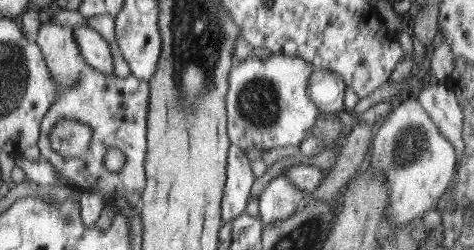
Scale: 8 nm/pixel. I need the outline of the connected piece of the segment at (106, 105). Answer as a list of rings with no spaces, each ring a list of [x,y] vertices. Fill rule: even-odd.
[[[54,20],[42,23],[38,28],[35,41],[42,48],[42,54],[52,73],[52,78],[60,87],[59,98],[52,103],[51,110],[42,119],[39,150],[41,157],[49,161],[57,177],[80,191],[97,191],[103,199],[125,197],[133,193],[140,195],[146,187],[146,133],[149,129],[150,84],[138,77],[129,75],[124,78],[105,75],[88,64],[82,55],[81,47],[76,42],[74,29],[61,26]],[[60,119],[74,119],[90,127],[92,138],[87,155],[77,159],[65,159],[51,145],[52,129]],[[119,150],[125,156],[125,167],[117,173],[107,171],[103,159],[107,152]]]

